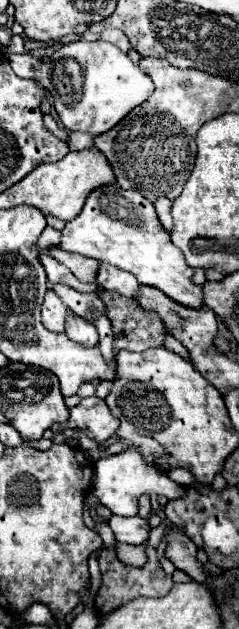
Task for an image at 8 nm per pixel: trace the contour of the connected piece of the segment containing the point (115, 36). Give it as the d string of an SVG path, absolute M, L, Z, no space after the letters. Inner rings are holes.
M104 29L104 33L102 33L102 41L108 41L108 43L118 45L118 47L120 47L122 51L126 51L126 53L132 49L128 37L126 37L124 31L120 31L120 29Z

